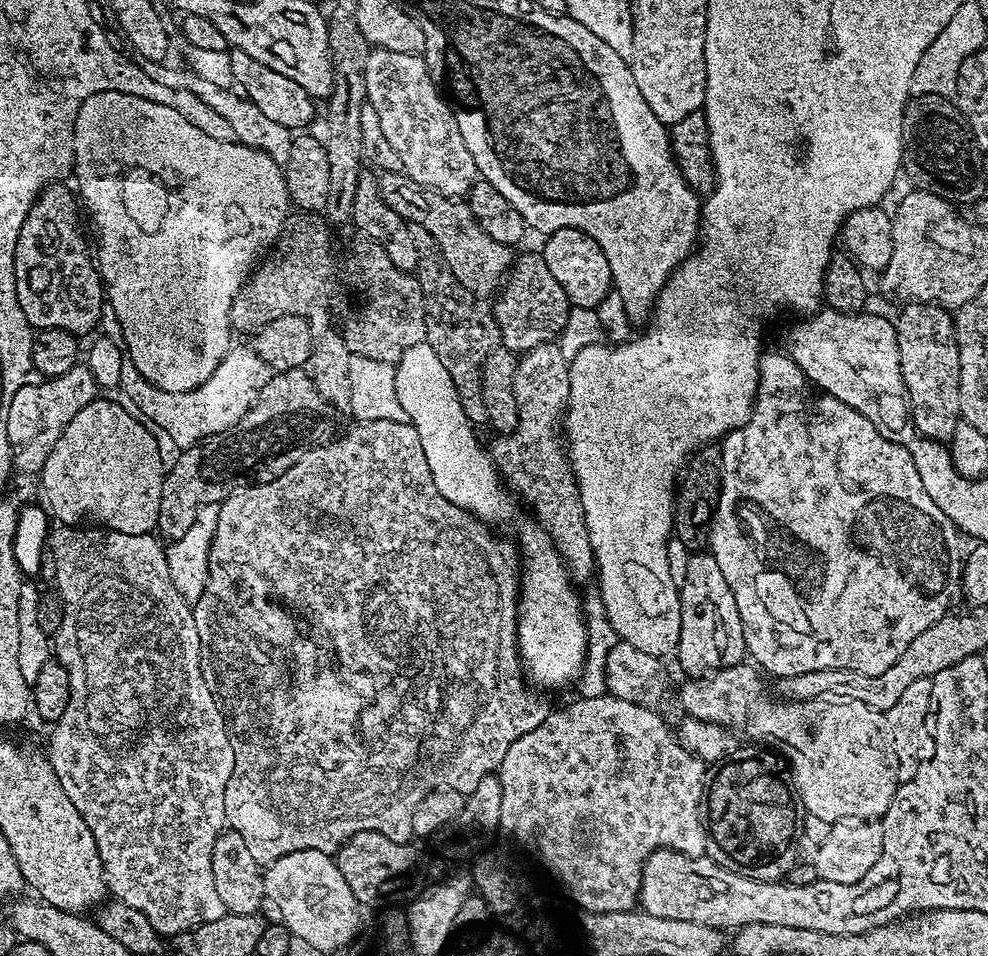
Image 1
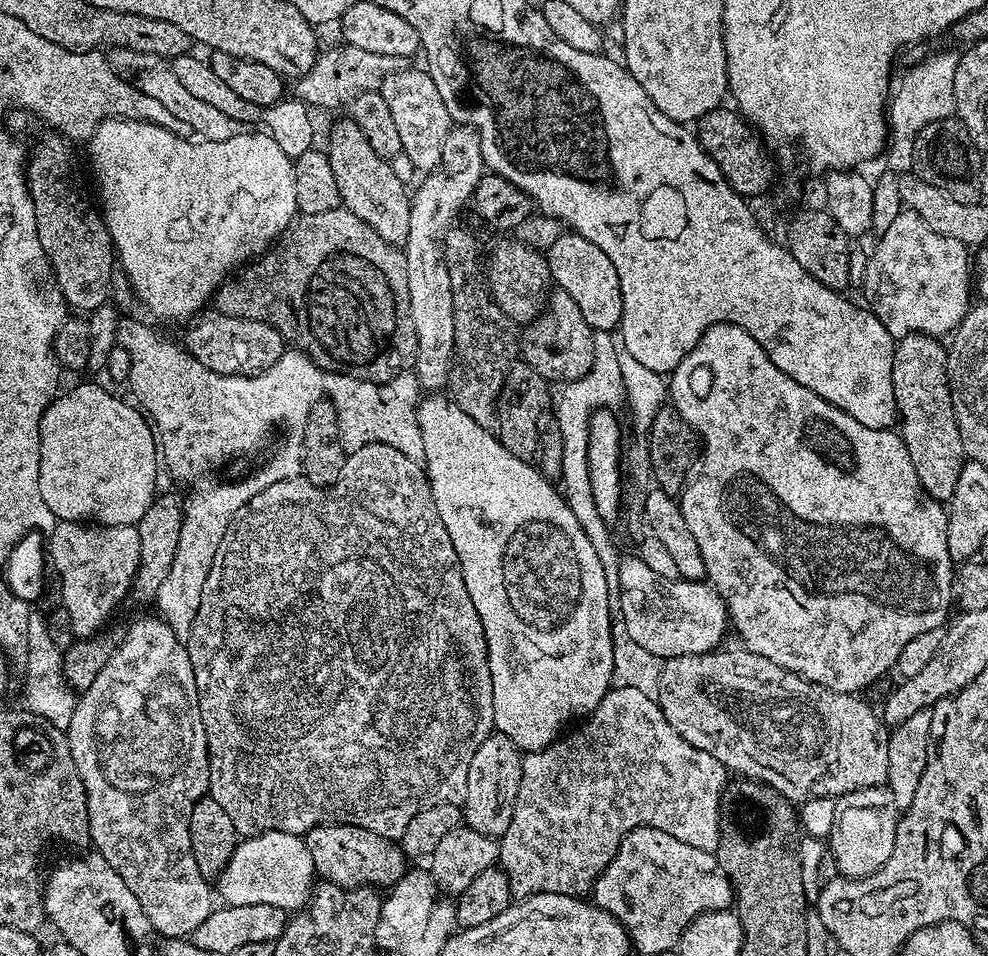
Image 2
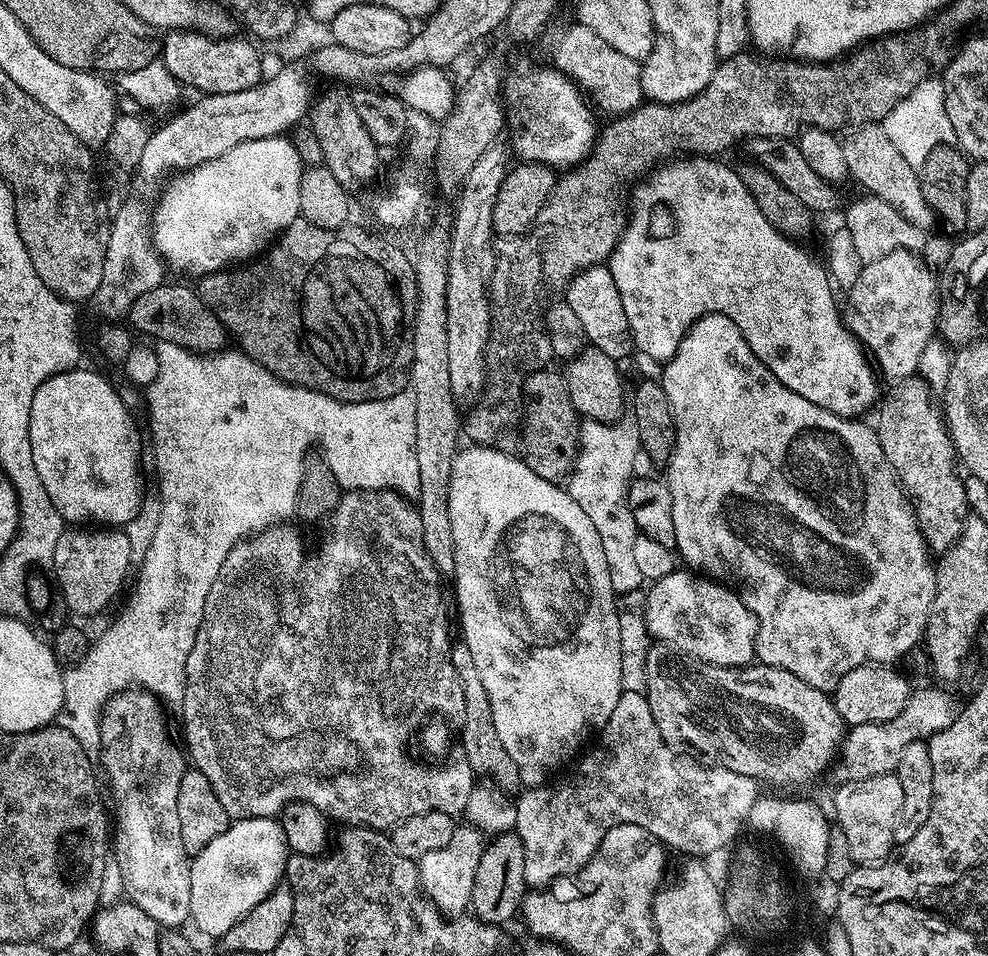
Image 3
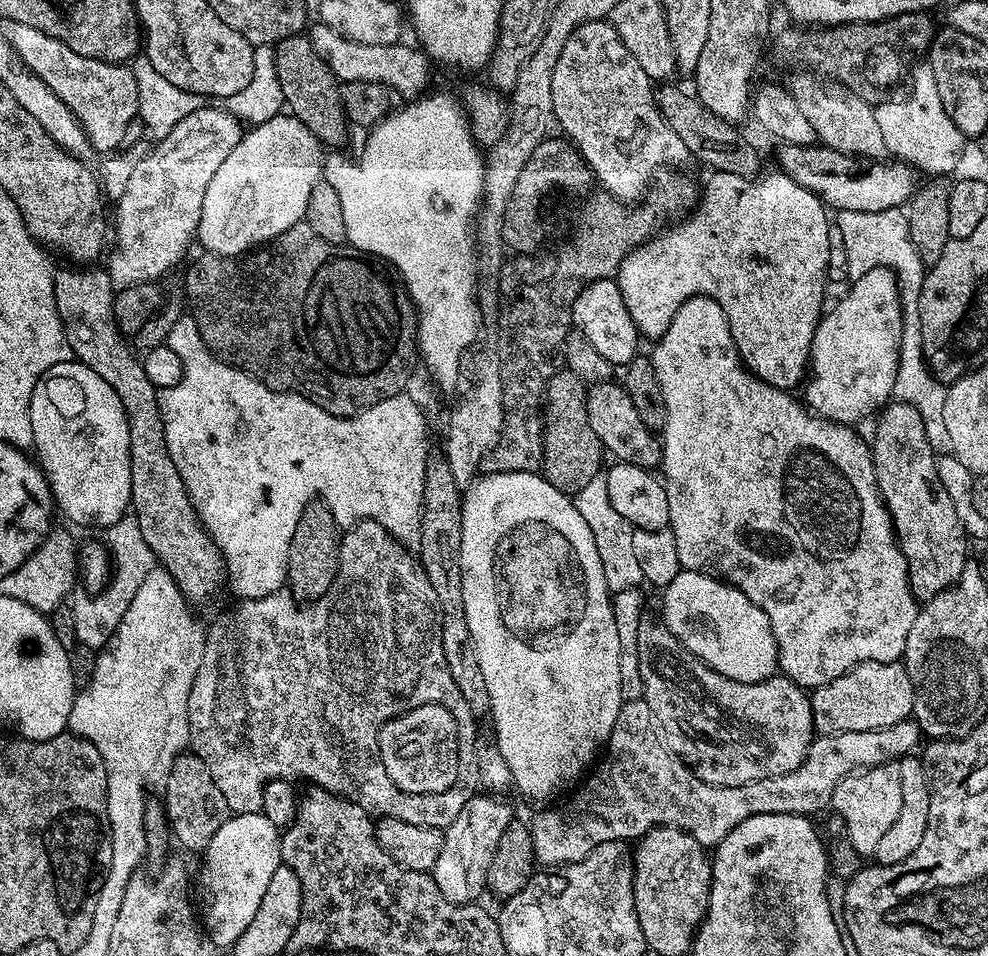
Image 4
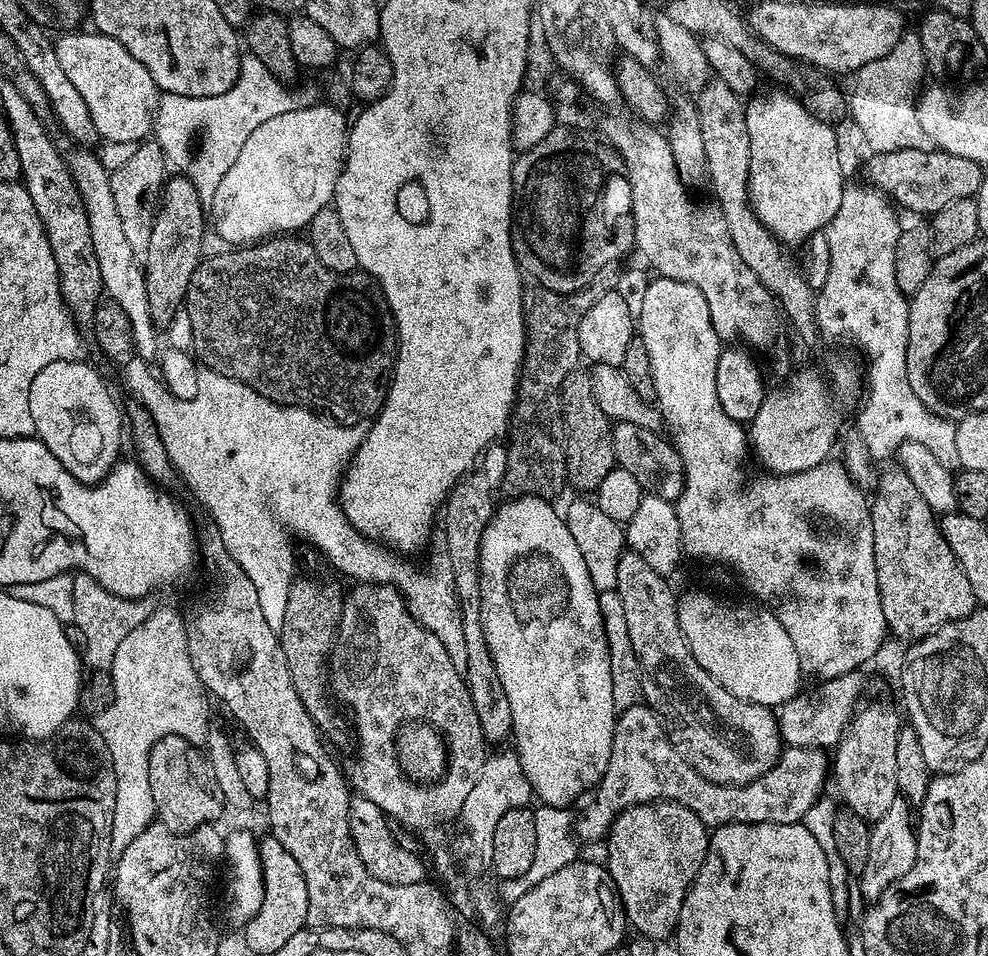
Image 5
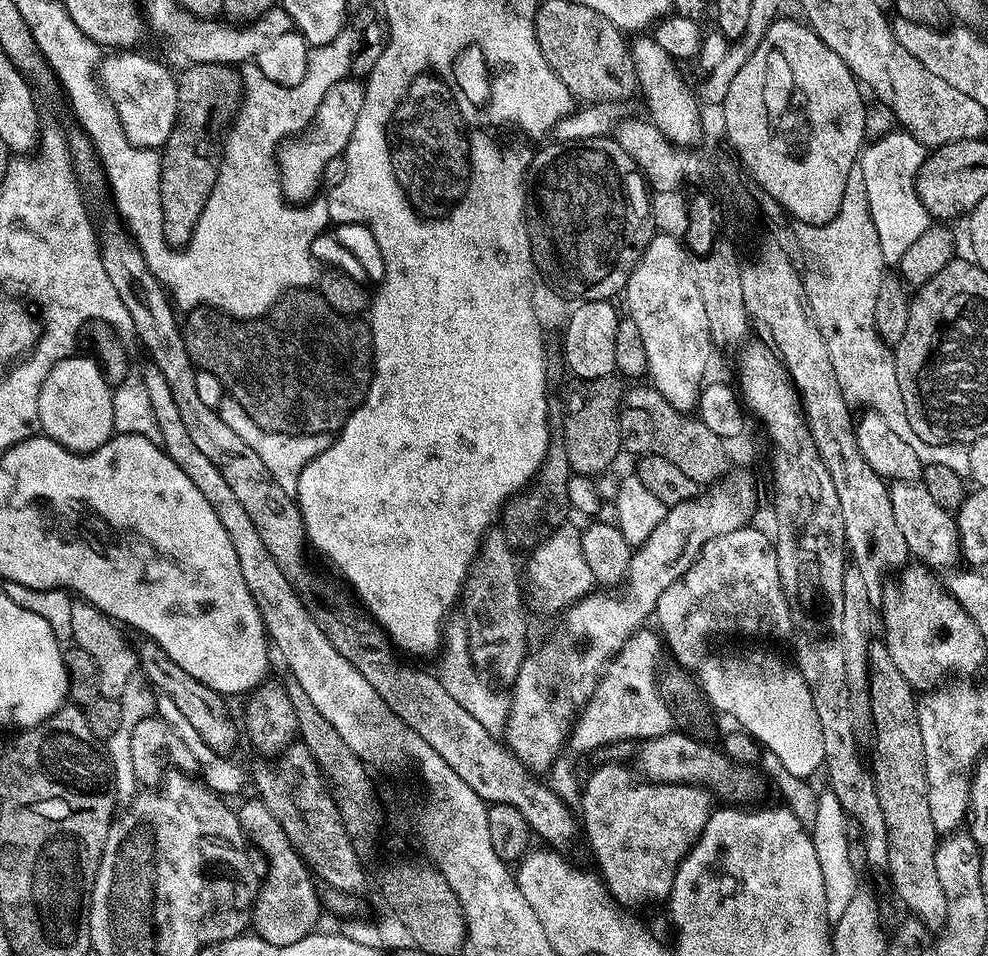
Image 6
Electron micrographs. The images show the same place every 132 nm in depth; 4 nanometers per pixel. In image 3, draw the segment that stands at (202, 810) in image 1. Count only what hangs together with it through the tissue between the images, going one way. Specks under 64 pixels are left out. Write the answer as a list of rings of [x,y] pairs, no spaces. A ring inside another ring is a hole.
[[[66,530],[54,546],[50,568],[56,571],[58,590],[65,596],[69,613],[92,616],[100,612],[120,592],[128,567],[134,564],[130,538],[122,530]],[[124,690],[113,696],[100,714],[98,764],[112,791],[113,808],[111,804],[110,812],[114,817],[114,868],[120,871],[125,886],[132,891],[131,903],[137,904],[164,928],[179,929],[180,923],[191,917],[190,853],[182,846],[182,830],[178,826],[178,785],[186,771],[186,752],[179,743],[176,745],[172,741],[168,720],[159,703],[161,701],[148,690]]]

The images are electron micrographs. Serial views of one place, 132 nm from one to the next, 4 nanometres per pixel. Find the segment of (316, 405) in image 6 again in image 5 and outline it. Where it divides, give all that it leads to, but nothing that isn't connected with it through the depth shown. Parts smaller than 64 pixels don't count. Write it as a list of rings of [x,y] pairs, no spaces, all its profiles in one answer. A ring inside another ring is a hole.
[[[292,234],[283,235],[281,238],[268,238],[251,246],[239,247],[237,250],[224,251],[228,252],[220,252],[217,256],[210,257],[209,260],[208,257],[201,259],[190,278],[186,312],[188,308],[188,332],[192,335],[190,348],[195,359],[203,367],[250,386],[255,392],[265,396],[267,400],[285,406],[311,408],[317,413],[335,420],[337,424],[358,424],[375,417],[376,413],[380,411],[380,407],[384,405],[384,399],[388,397],[388,386],[391,384],[392,374],[396,370],[397,341],[396,323],[376,281],[363,270],[343,274],[330,270],[318,260],[318,254],[314,254],[314,246],[309,244],[307,239],[297,238]],[[240,296],[256,296],[256,301],[253,302],[249,312],[244,312],[243,306],[240,305]]]

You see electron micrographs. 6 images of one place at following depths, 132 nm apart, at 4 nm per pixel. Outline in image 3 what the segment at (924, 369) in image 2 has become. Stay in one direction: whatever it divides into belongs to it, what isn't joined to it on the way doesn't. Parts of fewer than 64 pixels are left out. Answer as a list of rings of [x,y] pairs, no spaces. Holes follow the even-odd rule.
[[[919,374],[915,376],[906,376],[901,380],[895,381],[891,387],[892,389],[890,389],[889,392],[887,389],[886,395],[879,401],[878,404],[878,409],[880,408],[880,417],[874,421],[876,437],[882,446],[882,450],[886,454],[886,458],[890,462],[890,466],[896,472],[904,491],[908,493],[913,505],[915,505],[916,521],[920,523],[920,528],[924,532],[924,538],[928,542],[929,549],[936,550],[937,548],[937,550],[943,550],[949,548],[950,545],[952,545],[960,536],[964,521],[967,520],[970,515],[967,494],[964,493],[965,481],[962,479],[962,476],[959,476],[959,474],[956,473],[956,468],[958,469],[958,457],[956,455],[956,448],[952,444],[952,435],[948,433],[948,425],[944,419],[944,414],[941,405],[938,403],[937,397],[936,400],[932,397],[932,395],[934,395],[934,389],[927,383],[927,381],[924,380],[923,376]]]

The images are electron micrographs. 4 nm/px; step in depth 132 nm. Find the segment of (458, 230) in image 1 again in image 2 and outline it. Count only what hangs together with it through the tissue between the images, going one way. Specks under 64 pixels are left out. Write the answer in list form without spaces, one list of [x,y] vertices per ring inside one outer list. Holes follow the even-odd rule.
[[[516,238],[501,240],[504,241],[486,256],[486,287],[492,295],[493,302],[512,320],[513,324],[527,326],[541,315],[545,307],[544,291],[552,284],[548,258],[541,249],[532,248]]]

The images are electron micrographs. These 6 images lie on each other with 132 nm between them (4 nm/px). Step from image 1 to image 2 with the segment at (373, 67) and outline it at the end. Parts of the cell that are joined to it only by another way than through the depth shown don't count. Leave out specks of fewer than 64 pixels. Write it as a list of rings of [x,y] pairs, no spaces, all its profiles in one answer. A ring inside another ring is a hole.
[[[423,67],[405,68],[392,72],[379,86],[378,91],[390,106],[398,135],[402,137],[402,153],[420,174],[433,172],[439,165],[444,153],[444,143],[452,131],[454,122],[434,86],[434,78],[428,76]]]

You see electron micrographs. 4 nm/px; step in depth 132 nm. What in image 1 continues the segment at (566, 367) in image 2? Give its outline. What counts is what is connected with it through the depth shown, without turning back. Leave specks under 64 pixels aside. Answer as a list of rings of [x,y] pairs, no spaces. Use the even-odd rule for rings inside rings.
[[[539,251],[515,257],[495,300],[491,307],[500,331],[499,343],[514,353],[523,354],[539,344],[555,341],[566,326],[570,307],[566,290],[558,286]]]

